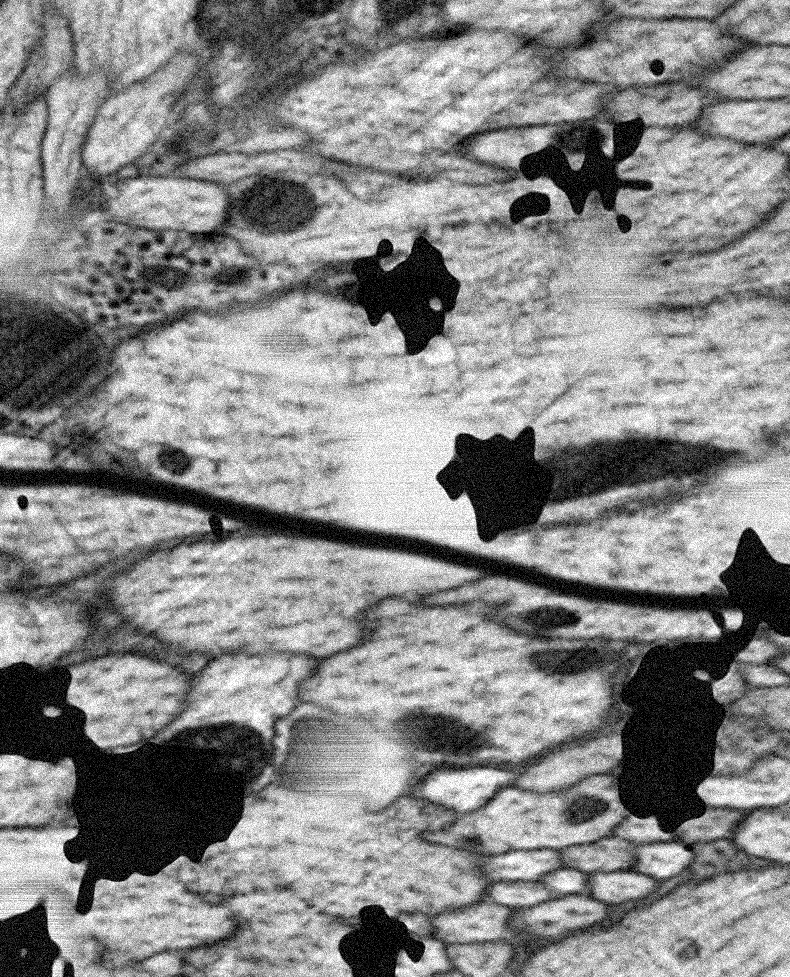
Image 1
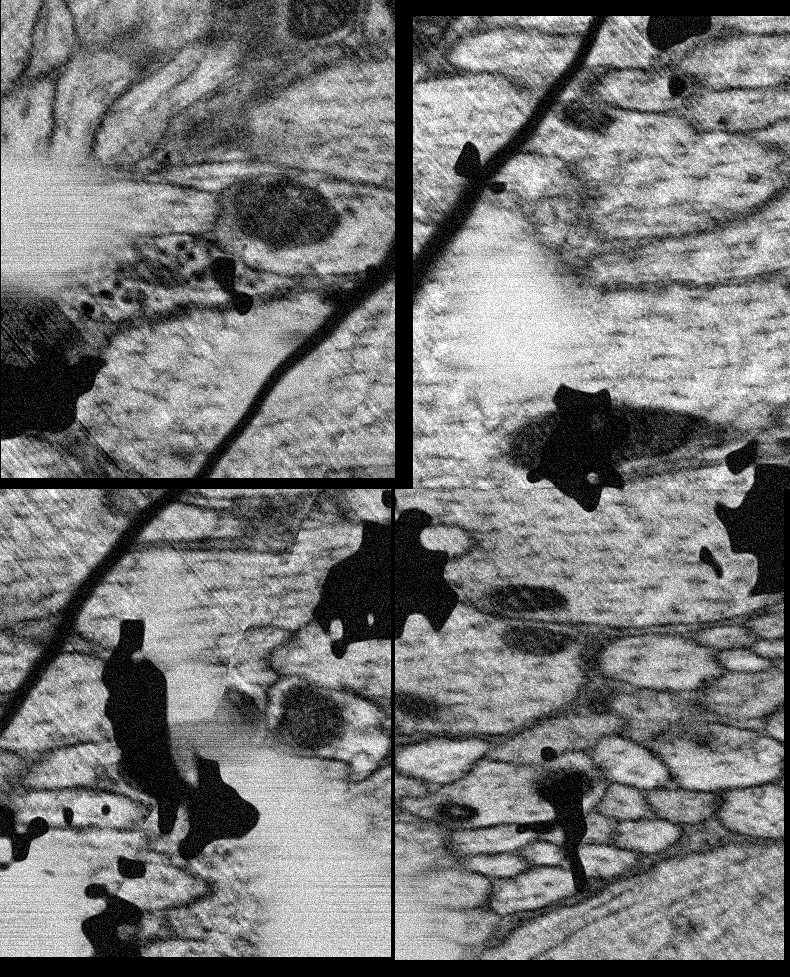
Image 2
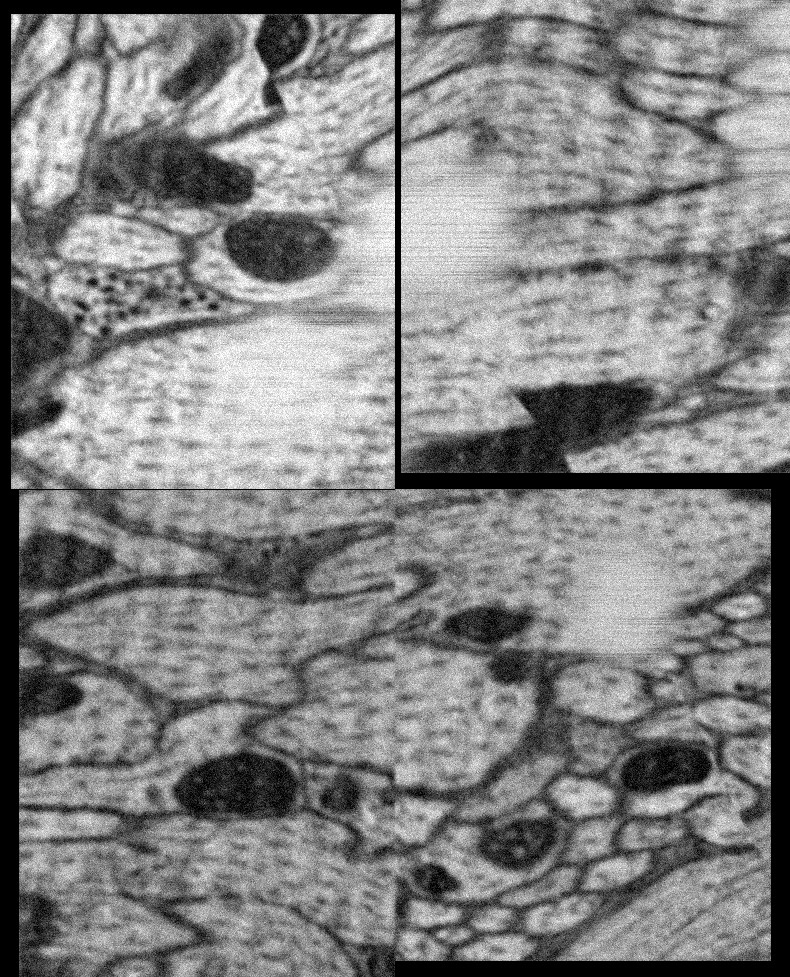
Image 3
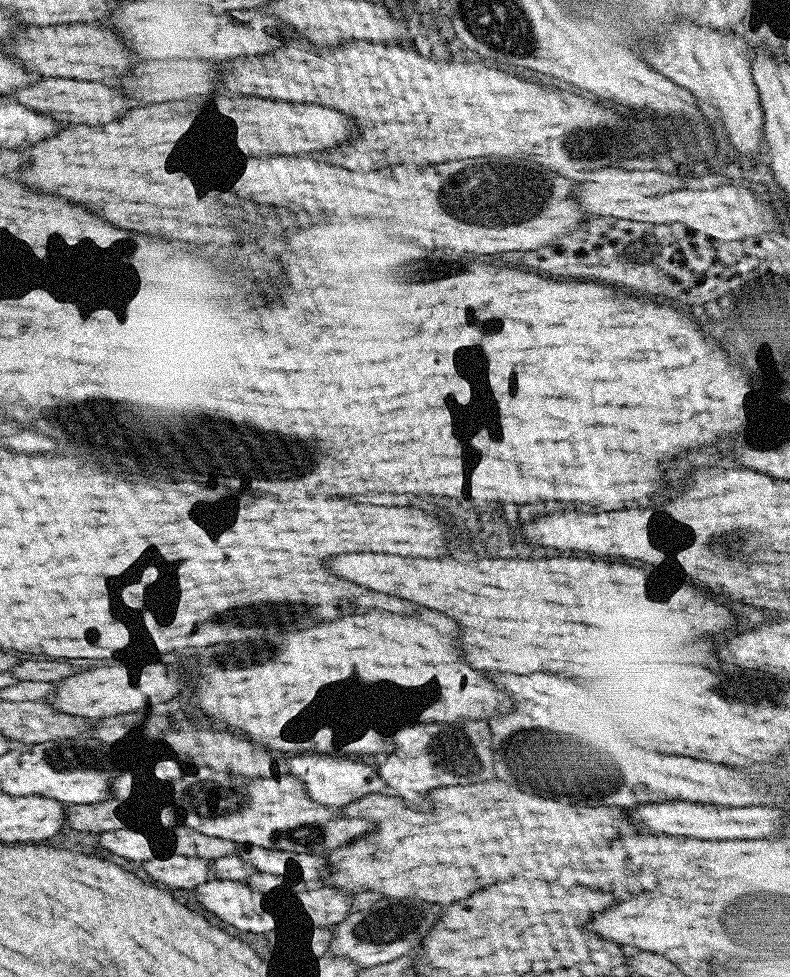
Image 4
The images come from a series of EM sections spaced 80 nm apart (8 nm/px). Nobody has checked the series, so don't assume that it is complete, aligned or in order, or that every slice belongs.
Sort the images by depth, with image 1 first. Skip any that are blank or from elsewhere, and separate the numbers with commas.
1, 2, 4, 3

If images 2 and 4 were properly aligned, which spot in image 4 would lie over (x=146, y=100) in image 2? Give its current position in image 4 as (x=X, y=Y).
(x=673, y=106)

